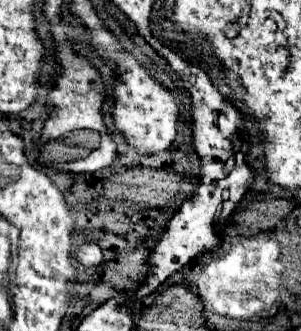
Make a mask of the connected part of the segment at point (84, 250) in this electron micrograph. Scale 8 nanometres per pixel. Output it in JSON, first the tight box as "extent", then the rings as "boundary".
{"extent":[77,243,103,267],"boundary":[[[89,243],[89,245],[83,245],[83,247],[77,251],[77,259],[79,259],[79,263],[91,267],[91,265],[99,265],[99,263],[103,261],[103,255],[101,255],[99,245]]]}

